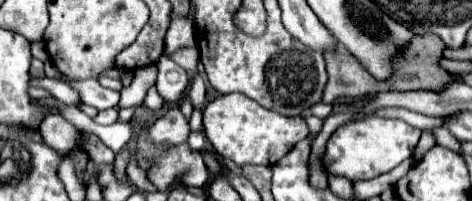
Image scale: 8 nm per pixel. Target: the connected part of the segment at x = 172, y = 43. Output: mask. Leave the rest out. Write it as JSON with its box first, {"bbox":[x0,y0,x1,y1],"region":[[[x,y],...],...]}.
{"bbox":[165,16,197,56],"region":[[[177,16],[177,18],[171,20],[171,28],[169,28],[167,40],[165,40],[165,52],[171,56],[175,50],[187,48],[187,46],[197,46],[195,24],[187,18]]]}

